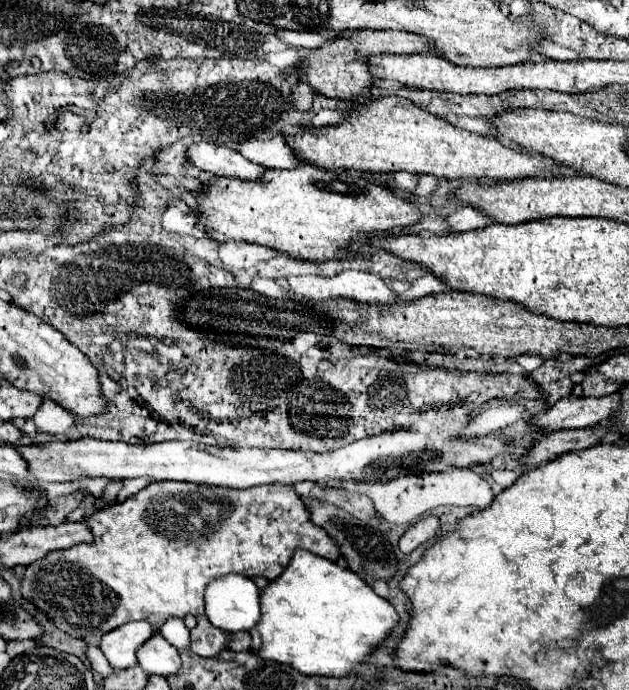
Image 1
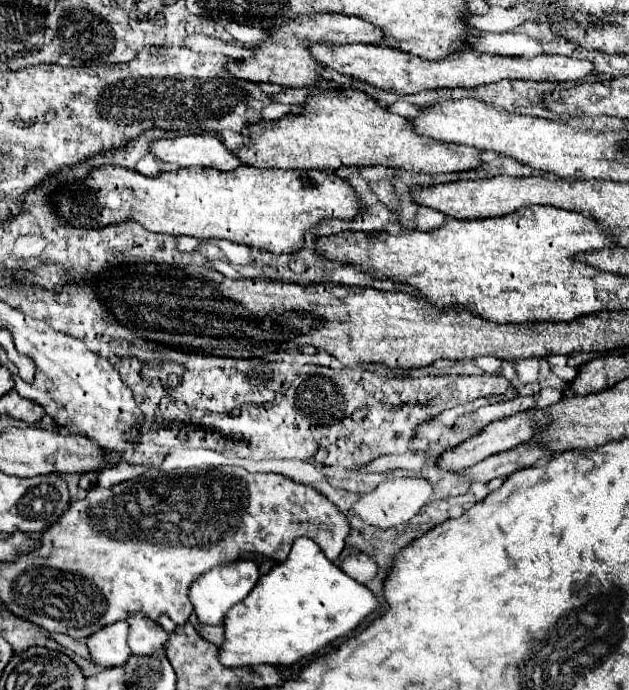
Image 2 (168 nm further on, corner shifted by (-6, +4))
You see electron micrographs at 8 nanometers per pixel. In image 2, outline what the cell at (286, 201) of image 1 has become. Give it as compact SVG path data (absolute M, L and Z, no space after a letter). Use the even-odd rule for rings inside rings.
M100 167L94 169L86 181L76 183L58 195L58 211L70 223L78 227L102 227L134 217L140 225L154 233L190 235L198 239L228 239L258 249L268 249L276 255L296 253L304 247L304 235L318 223L328 219L354 219L364 215L366 209L358 199L354 187L340 179L334 171L318 169L258 169L240 167L234 171L218 171L206 167L190 167L174 173L162 173L160 177L144 177L124 167Z

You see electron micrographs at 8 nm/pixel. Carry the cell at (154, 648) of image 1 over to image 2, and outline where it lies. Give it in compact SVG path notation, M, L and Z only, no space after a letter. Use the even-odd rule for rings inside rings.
M132 615L128 623L130 623L128 645L134 655L152 655L166 647L168 633L156 621L144 619L142 615Z

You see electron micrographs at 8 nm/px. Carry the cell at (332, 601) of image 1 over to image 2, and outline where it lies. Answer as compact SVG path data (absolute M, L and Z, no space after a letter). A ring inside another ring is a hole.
M298 537L292 545L288 559L270 569L270 573L262 575L256 587L244 599L244 603L238 603L228 611L228 617L224 619L226 641L220 647L220 661L226 667L244 667L244 665L254 667L262 663L294 665L300 659L318 653L332 641L350 635L378 607L380 607L378 599L366 585L354 581L338 565L326 559L312 539Z

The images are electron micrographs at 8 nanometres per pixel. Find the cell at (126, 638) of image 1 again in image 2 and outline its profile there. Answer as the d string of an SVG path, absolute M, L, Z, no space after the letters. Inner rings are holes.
M118 621L112 623L86 639L90 647L90 657L102 667L118 667L124 665L132 651L128 647L128 623Z

